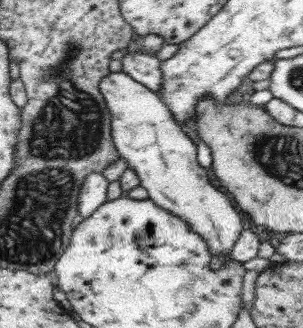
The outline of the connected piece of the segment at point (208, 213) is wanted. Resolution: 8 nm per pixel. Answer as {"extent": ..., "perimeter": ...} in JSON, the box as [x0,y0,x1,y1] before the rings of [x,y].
{"extent":[100,71,244,266],"perimeter":[[[122,71],[104,78],[100,90],[114,120],[112,136],[116,149],[128,163],[128,168],[136,170],[150,199],[178,215],[192,231],[203,235],[214,256],[227,254],[222,265],[230,266],[235,260],[233,249],[244,231],[242,216],[232,200],[210,182],[208,170],[198,162],[198,146],[182,130],[182,125],[172,115],[172,108],[158,93]]]}

